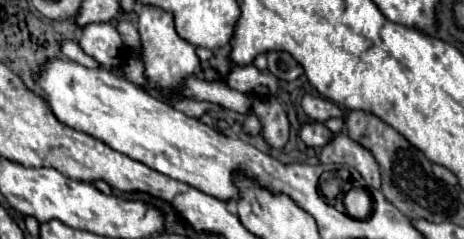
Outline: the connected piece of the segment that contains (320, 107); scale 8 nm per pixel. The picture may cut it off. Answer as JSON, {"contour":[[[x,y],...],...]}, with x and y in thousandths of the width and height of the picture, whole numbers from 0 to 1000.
{"contour":[[[659,393],[651,410],[651,452],[655,452],[659,485],[685,519],[698,519],[711,494],[737,494],[737,460],[720,427],[698,418],[698,410],[681,410],[681,402]]]}

